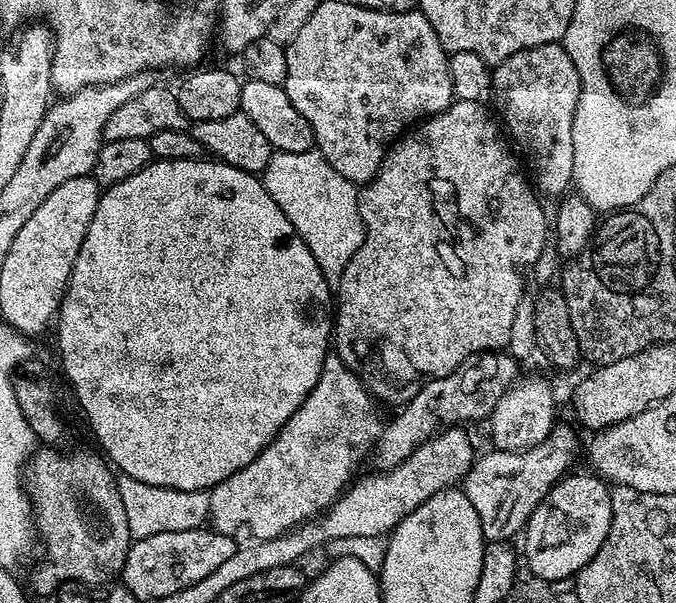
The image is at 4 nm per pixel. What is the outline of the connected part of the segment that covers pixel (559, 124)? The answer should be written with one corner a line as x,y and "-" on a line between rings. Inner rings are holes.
563,43
534,46
530,50
522,50
506,58
501,64
495,65
490,96
491,99
496,99
495,111
498,116
498,111
500,111
499,119
507,135
511,137
514,144
514,139
516,139
515,147
522,153
523,163
530,173
531,183
537,193
544,198
563,197
574,180
572,174
574,170
574,114
580,97
580,75
578,70
574,70
574,62
570,62
570,54

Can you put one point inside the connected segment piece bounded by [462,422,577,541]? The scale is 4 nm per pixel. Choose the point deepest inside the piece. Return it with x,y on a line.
505,488

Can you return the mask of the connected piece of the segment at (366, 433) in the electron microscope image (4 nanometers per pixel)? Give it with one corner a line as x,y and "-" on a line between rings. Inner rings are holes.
335,354
327,356
314,390
310,390
306,402
294,410
284,429
262,449
254,462
242,466
242,470
230,474
230,478
209,491
207,519
211,527
227,536
236,534
239,528
245,528
246,531
253,532
251,535
255,539
269,540
318,517
349,487
353,479
352,467
363,456
365,459
371,453
372,445
382,431
379,410
381,411
377,401
364,389
364,383
341,362
340,357

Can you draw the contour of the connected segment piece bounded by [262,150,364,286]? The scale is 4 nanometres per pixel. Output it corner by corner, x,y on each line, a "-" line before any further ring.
318,150
273,151
262,179
266,194
278,202
278,210
290,218
290,226
294,226
302,242
310,246
310,254
314,254
314,262
318,262
318,270
322,270
326,282
329,286
339,284
346,262
354,258
358,246
364,241
364,223
362,214
358,214
360,194
357,185
342,178
342,174
338,174

